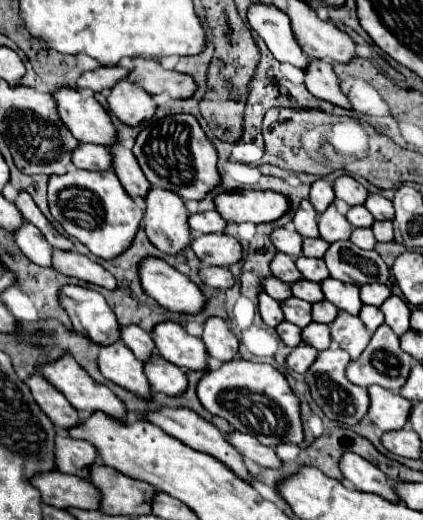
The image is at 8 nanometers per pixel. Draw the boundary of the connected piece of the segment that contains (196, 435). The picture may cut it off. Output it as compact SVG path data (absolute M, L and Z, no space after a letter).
M160 409L160 411L150 413L150 415L148 415L148 421L154 423L154 425L158 425L158 427L162 427L168 435L180 439L180 441L186 443L188 447L192 447L192 449L196 449L196 451L202 451L202 453L208 453L208 455L216 457L216 459L222 461L234 475L240 475L242 481L252 483L252 475L248 473L242 455L224 439L224 435L222 435L212 423L208 423L206 419L202 419L198 413L194 413L194 411L190 411L190 409Z

